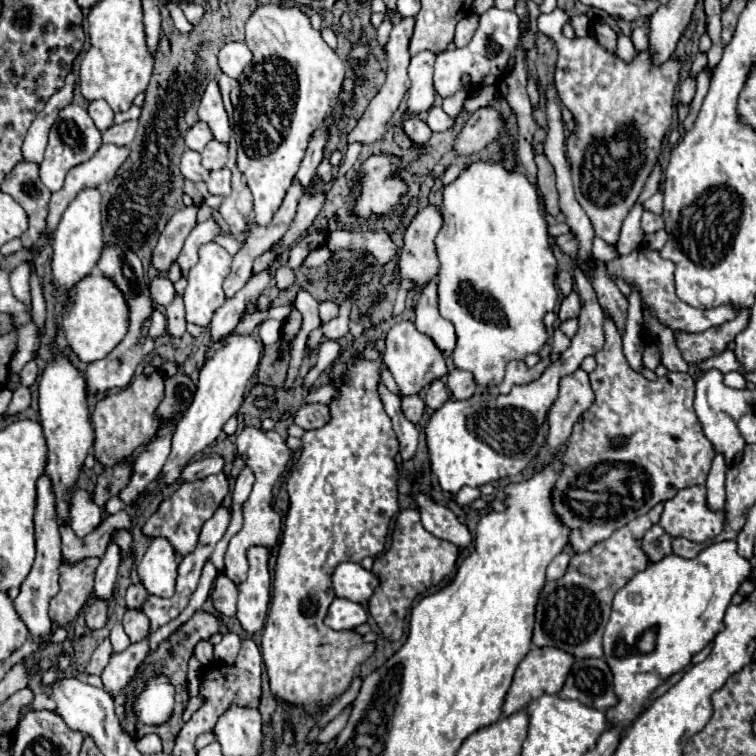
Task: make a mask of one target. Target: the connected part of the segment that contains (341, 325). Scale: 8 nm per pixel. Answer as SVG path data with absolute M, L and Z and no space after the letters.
M346 300L346 302L340 304L340 316L338 318L334 318L328 324L322 326L324 336L330 338L330 340L338 340L338 338L346 336L348 330L350 330L348 328L348 316L350 316L350 300Z

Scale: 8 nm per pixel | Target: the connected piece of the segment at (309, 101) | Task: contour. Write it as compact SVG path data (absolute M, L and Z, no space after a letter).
M260 6L246 22L246 42L252 52L250 66L244 68L240 82L240 94L232 98L234 106L234 132L238 144L238 168L248 180L248 188L254 196L254 220L266 226L274 212L280 208L286 190L304 158L308 140L316 128L334 112L338 96L342 92L344 64L334 50L322 40L320 32L310 26L308 16L296 6Z

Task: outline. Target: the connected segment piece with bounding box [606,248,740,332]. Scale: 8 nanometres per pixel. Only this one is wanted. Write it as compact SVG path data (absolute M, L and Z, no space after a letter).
M636 248L632 254L620 256L612 262L608 262L606 266L608 266L610 276L622 276L628 284L636 284L640 288L642 302L648 304L654 310L654 314L660 318L660 322L664 322L672 330L702 332L702 330L708 330L710 326L720 326L728 320L734 320L736 312L740 312L740 308L736 308L734 304L722 304L722 306L716 306L712 310L692 308L692 306L684 304L674 292L674 264L670 260L662 260L660 254L654 250Z

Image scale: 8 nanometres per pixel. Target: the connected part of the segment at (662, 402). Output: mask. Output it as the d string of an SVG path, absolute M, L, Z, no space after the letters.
M608 314L604 316L604 336L604 348L594 354L598 366L590 372L596 402L582 414L582 422L574 426L572 436L560 454L560 464L556 466L558 480L552 488L552 508L556 518L568 526L568 540L576 554L588 552L630 520L646 514L658 502L670 500L678 490L704 484L716 456L710 440L702 434L702 426L694 412L692 376L684 372L668 372L656 382L650 382L628 366L622 354L622 334Z

